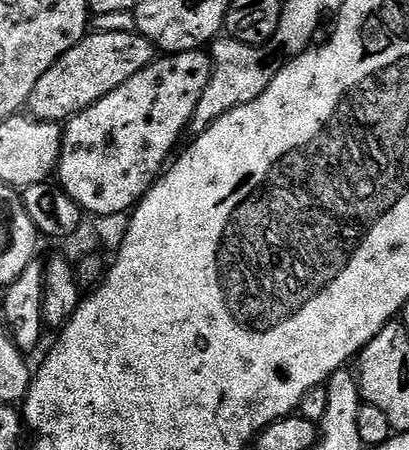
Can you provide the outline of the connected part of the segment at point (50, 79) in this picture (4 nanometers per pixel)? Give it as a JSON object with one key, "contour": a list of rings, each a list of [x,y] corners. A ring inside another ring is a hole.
{"contour":[[[138,31],[88,32],[77,47],[65,51],[41,79],[37,79],[37,87],[33,87],[33,95],[29,95],[25,109],[37,121],[57,121],[66,123],[81,111],[93,107],[109,91],[117,91],[121,83],[129,83],[137,71],[149,67],[155,62],[157,50],[148,37]]]}

